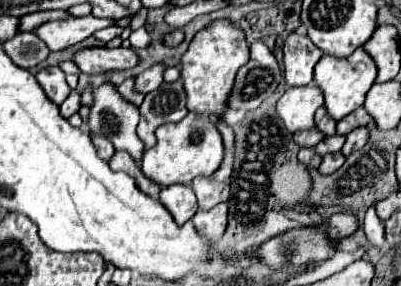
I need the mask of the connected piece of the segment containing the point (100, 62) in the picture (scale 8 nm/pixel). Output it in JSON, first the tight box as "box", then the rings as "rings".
{"box":[74,48,140,76],"rings":[[[86,48],[74,56],[78,68],[92,76],[104,74],[108,70],[130,70],[134,68],[140,58],[132,48]]]}

